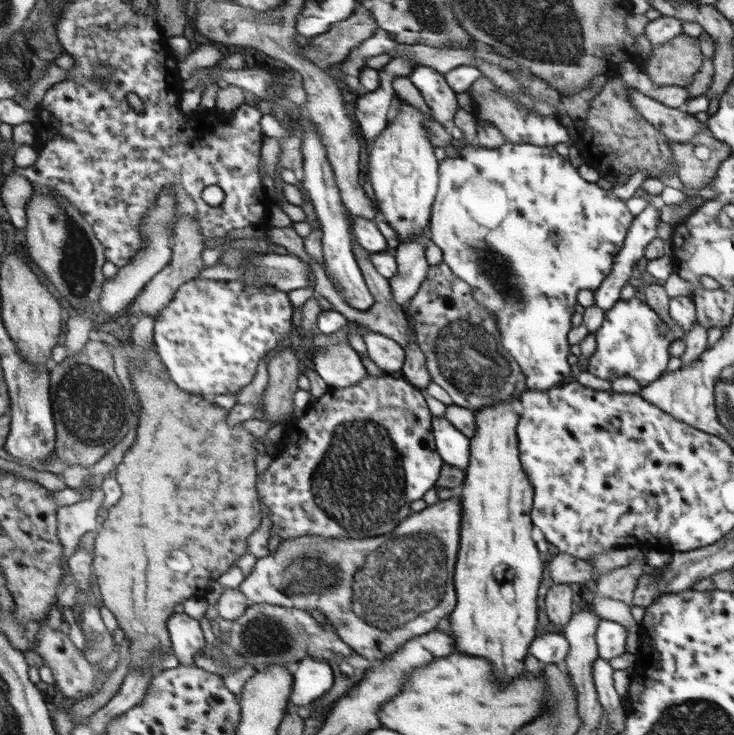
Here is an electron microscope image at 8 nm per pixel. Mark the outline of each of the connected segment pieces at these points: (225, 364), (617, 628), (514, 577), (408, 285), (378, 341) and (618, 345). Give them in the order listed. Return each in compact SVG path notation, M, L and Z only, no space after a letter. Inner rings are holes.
M196 277L195 279L186 281L180 289L177 290L176 296L173 300L161 311L160 315L154 319L153 328L153 344L158 354L161 355L162 362L165 363L166 368L169 370L170 378L182 390L187 393L200 394L204 397L210 397L217 394L239 393L246 386L252 382L254 374L256 374L256 366L258 362L264 358L266 352L270 352L272 348L278 348L282 344L284 338L288 338L292 328L292 304L288 300L285 291L280 291L274 286L266 286L266 288L256 288L256 286L245 286L240 280L234 281L217 281L212 279L204 279Z
M601 619L596 630L597 652L604 660L627 653L628 631L618 622Z
M523 378L522 382L518 382L514 398L474 411L476 430L472 438L472 460L464 470L465 478L460 495L463 518L456 562L458 566L453 579L457 601L454 614L450 614L448 619L453 638L458 642L458 652L474 654L478 658L490 658L490 662L494 662L494 670L498 670L498 682L512 682L524 672L524 658L536 636L536 594L542 582L544 568L540 552L536 550L536 542L532 540L530 510L534 490L526 472L520 468L516 438L518 414L510 406L526 389L526 379Z
M428 226L426 232L414 241L400 243L392 253L398 259L398 276L389 279L394 303L404 307L418 292L430 270L426 259L426 244L430 242Z
M368 330L363 339L368 357L378 368L386 373L401 370L405 359L405 350L402 345L380 333Z
M639 294L629 300L618 300L605 312L604 322L595 332L597 348L588 360L587 371L590 374L608 381L630 375L643 387L666 374L673 339L661 334L659 327L662 318L645 303Z

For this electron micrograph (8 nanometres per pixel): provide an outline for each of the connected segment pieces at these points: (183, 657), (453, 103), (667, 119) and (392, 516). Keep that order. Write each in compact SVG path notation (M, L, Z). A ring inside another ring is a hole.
M174 612L168 620L168 631L178 664L194 665L194 655L206 644L200 622L186 613Z
M418 66L407 78L420 92L431 111L432 119L449 128L459 105L457 93L448 86L444 74L428 66Z
M627 86L627 90L630 91L633 106L672 142L688 141L700 130L709 132L707 124L700 122L695 115L663 106L659 101L653 100L631 87Z
M366 376L365 380L344 388L329 387L329 389L315 403L309 404L302 418L288 425L287 442L284 452L272 460L269 466L258 474L258 490L261 493L263 504L271 513L271 534L276 533L282 540L288 538L300 538L302 536L315 536L324 538L356 538L364 539L381 537L380 534L393 533L394 528L401 524L412 514L410 506L412 502L424 498L424 493L432 489L436 480L440 480L440 468L444 468L442 457L437 450L436 435L433 433L433 425L428 406L424 402L423 392L414 388L406 380L398 380L392 376Z

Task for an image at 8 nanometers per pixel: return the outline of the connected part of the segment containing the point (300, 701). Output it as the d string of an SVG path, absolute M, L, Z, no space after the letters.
M302 658L293 668L294 694L290 698L296 706L308 707L328 692L334 682L330 663L318 658Z

